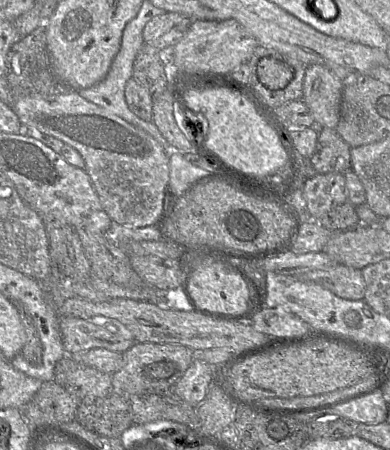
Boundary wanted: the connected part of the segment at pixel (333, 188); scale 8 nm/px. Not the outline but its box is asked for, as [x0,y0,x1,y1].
[302,173,347,220]

